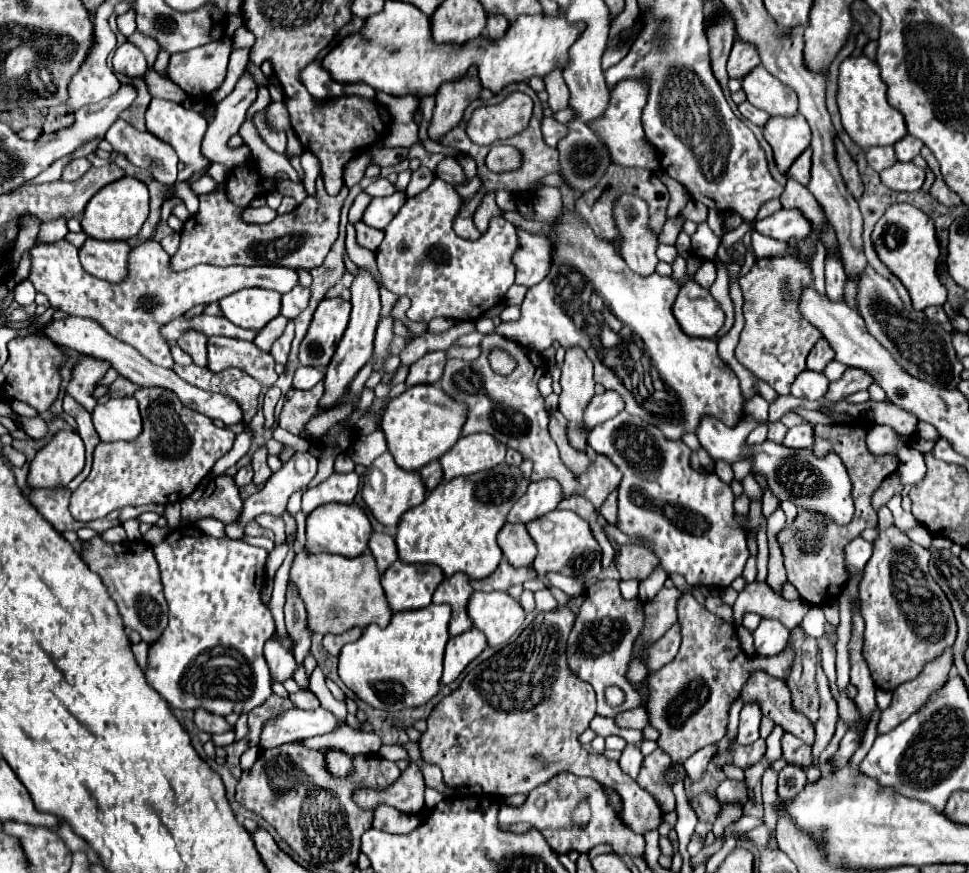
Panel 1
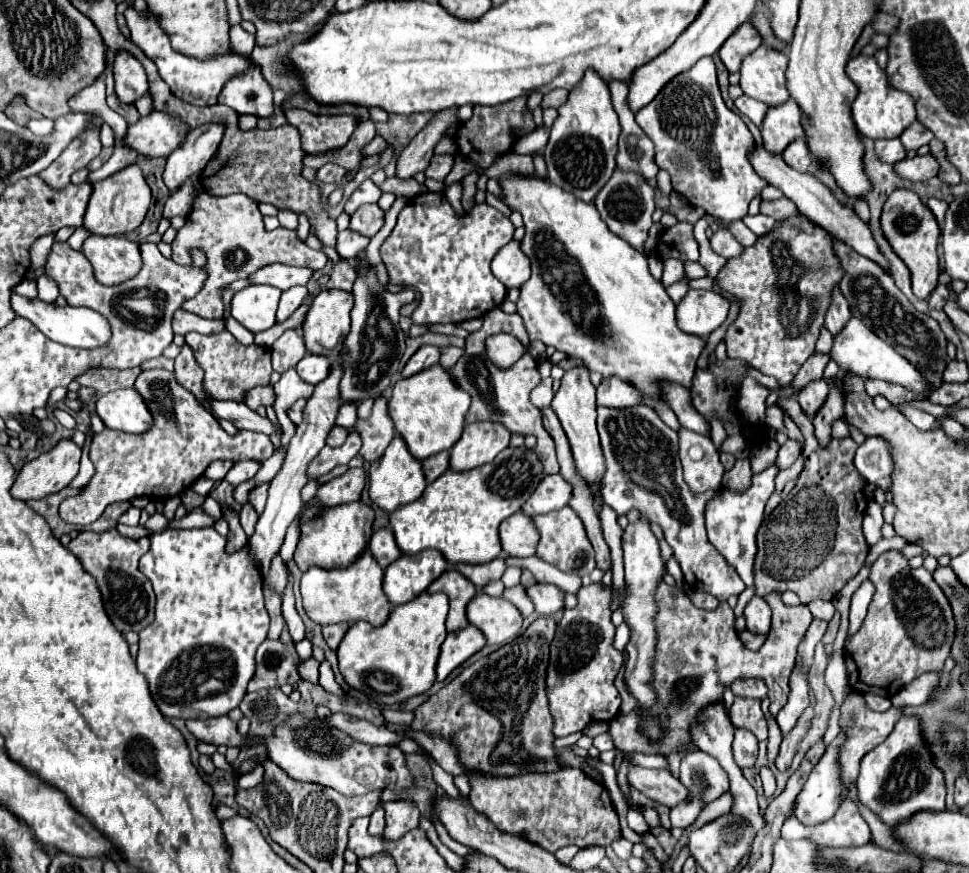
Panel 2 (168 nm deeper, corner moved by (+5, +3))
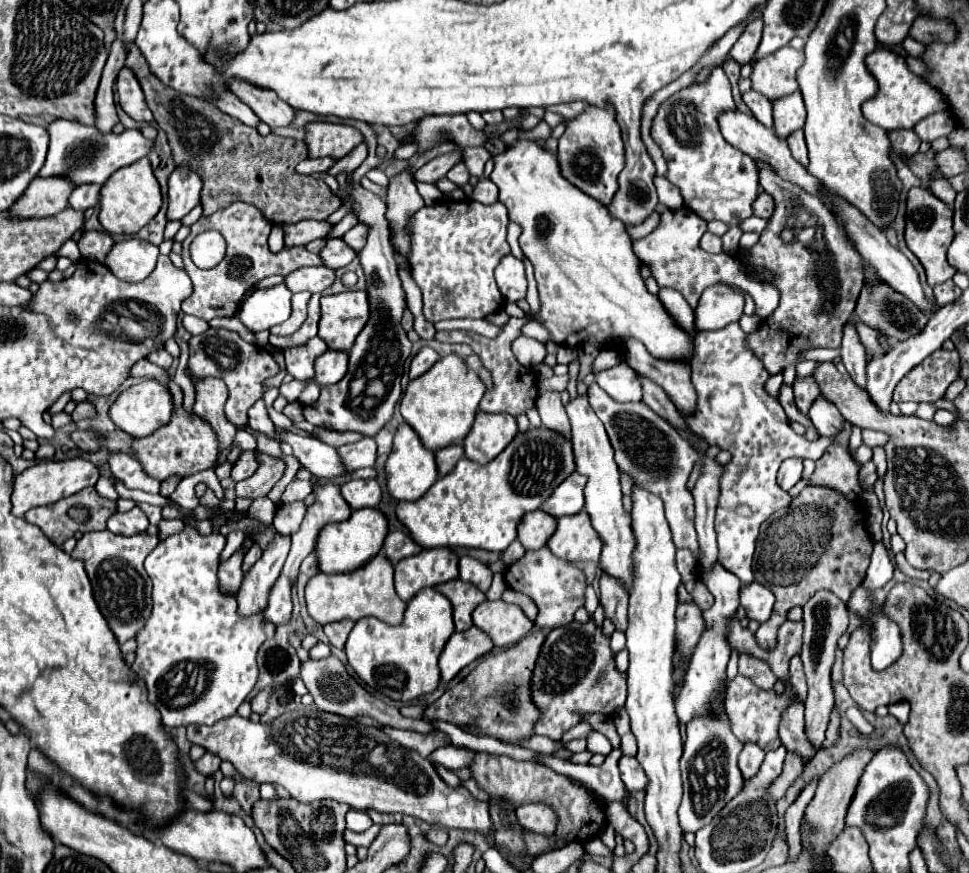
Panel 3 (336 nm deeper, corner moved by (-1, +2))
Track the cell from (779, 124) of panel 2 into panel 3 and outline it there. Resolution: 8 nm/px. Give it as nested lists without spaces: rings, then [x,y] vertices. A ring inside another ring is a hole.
[[[801,91],[773,101],[773,119],[779,137],[789,137],[793,131],[801,129],[805,123],[805,105]]]

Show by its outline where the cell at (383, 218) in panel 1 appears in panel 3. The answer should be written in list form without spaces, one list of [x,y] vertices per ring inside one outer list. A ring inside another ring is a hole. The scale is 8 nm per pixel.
[[[355,225],[351,231],[347,231],[347,235],[343,237],[343,241],[355,251],[355,253],[359,253],[363,247],[365,247],[365,243],[367,243],[367,233],[369,233],[369,227],[367,225]]]

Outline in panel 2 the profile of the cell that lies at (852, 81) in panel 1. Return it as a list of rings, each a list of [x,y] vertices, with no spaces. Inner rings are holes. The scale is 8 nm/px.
[[[855,56],[847,64],[847,76],[855,82],[859,88],[859,94],[855,102],[851,104],[851,116],[857,126],[857,130],[871,140],[891,140],[899,138],[899,134],[909,128],[915,122],[915,106],[913,98],[905,92],[893,90],[887,86],[887,74],[881,70],[873,56]]]

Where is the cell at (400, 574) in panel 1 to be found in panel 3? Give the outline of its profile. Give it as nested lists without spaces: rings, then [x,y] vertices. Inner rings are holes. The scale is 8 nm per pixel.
[[[423,549],[419,555],[401,559],[395,565],[395,589],[403,601],[409,601],[417,591],[457,579],[459,557],[451,549]]]

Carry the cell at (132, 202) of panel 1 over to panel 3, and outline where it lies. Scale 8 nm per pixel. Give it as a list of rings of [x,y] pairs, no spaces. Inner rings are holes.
[[[147,157],[127,165],[111,175],[107,183],[101,187],[101,207],[99,221],[109,235],[135,235],[141,227],[145,227],[161,209],[163,195],[157,177],[153,175],[151,163]]]

